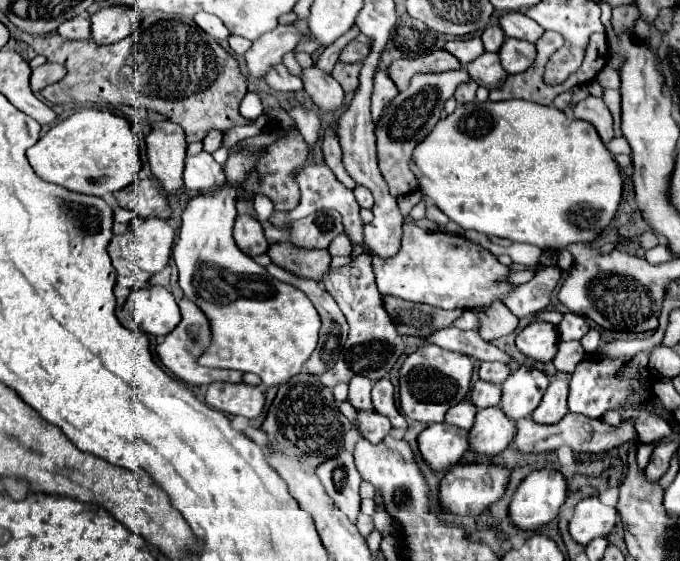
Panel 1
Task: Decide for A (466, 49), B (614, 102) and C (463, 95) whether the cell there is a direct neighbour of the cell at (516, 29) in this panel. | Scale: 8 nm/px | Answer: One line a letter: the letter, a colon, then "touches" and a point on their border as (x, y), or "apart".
A: apart
B: apart
C: apart

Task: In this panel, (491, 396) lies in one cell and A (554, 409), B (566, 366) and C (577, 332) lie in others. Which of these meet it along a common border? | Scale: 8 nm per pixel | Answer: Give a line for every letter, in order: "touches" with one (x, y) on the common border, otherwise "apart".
A: apart
B: apart
C: apart

